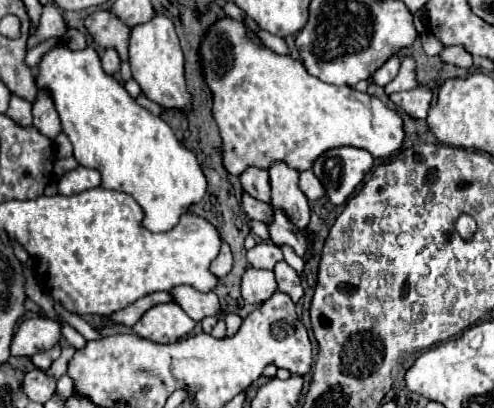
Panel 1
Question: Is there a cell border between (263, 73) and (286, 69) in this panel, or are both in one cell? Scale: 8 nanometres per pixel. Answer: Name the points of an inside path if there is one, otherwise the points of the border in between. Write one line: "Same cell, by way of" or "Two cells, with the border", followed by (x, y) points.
Same cell, by way of (275, 76)

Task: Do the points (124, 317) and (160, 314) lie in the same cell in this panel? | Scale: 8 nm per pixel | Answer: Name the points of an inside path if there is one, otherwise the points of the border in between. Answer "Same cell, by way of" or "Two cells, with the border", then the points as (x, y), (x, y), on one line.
Two cells, with the border (132, 328), (151, 307), (159, 303), (172, 302)

